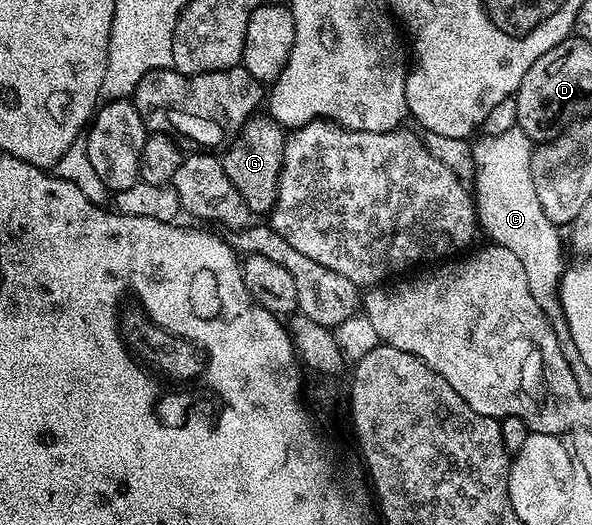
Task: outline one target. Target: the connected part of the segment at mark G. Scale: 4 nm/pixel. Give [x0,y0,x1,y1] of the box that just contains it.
[222,115,286,215]

